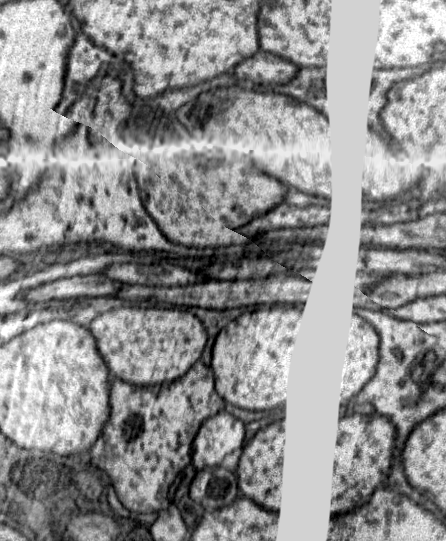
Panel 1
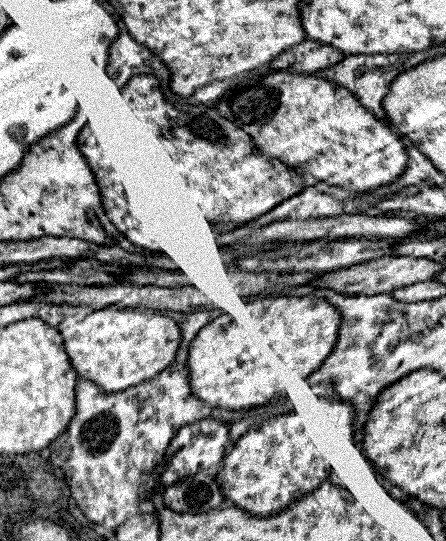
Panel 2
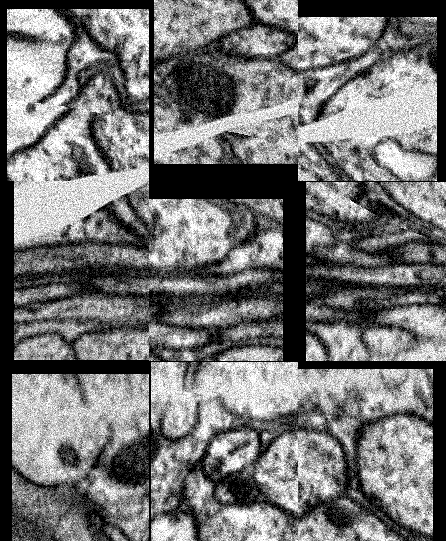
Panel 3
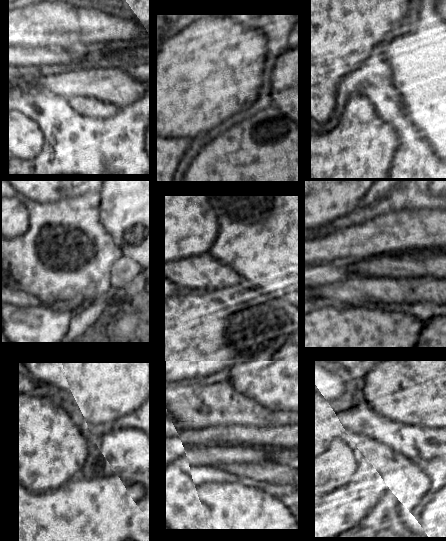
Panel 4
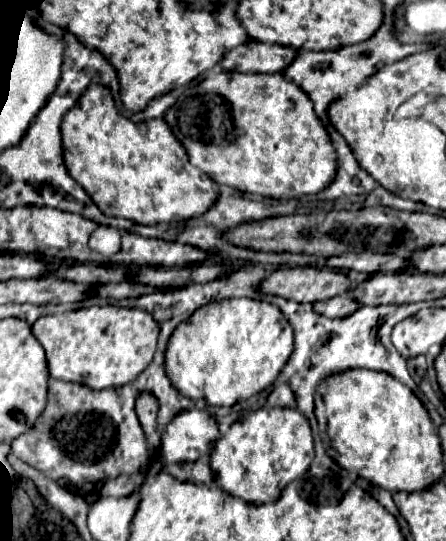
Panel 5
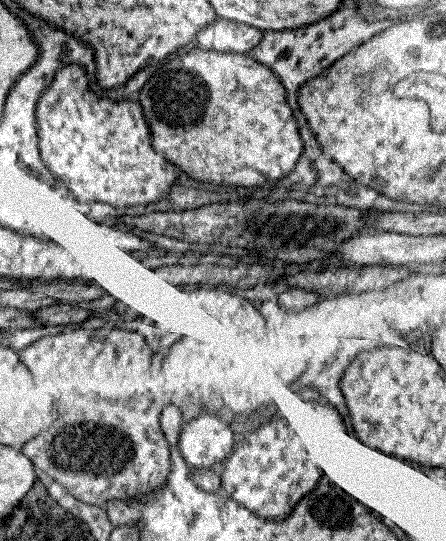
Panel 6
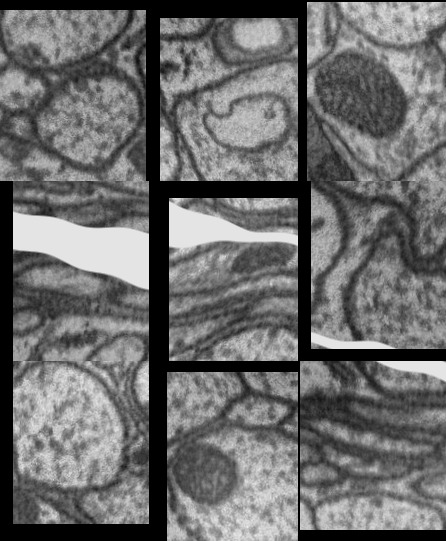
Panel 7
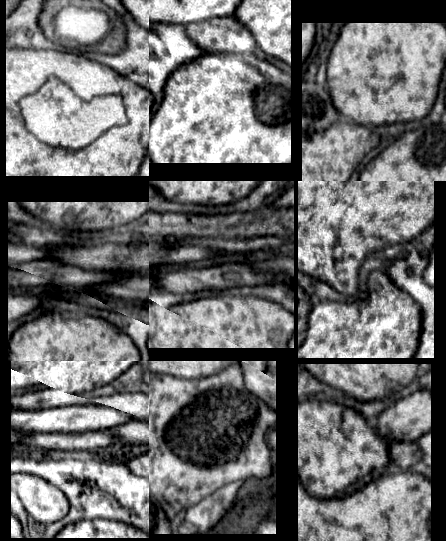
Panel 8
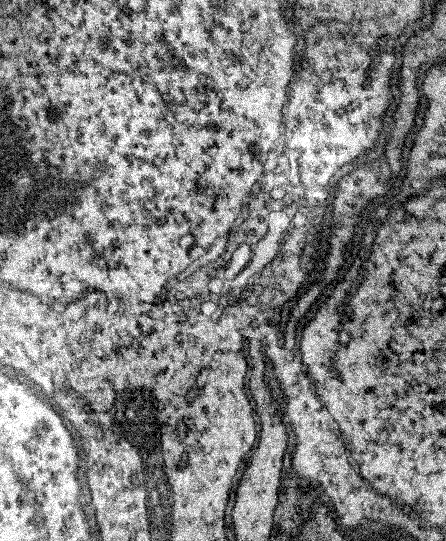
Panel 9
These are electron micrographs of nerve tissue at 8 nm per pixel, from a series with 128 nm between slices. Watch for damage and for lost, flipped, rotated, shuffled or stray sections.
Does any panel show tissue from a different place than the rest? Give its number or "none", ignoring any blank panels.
9

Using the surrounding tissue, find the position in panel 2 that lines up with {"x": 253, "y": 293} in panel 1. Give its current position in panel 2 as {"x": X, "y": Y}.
{"x": 260, "y": 282}

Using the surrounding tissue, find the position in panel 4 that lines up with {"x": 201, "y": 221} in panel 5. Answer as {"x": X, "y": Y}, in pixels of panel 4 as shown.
{"x": 270, "y": 404}

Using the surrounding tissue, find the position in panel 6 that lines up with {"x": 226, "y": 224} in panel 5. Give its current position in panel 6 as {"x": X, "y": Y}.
{"x": 203, "y": 214}

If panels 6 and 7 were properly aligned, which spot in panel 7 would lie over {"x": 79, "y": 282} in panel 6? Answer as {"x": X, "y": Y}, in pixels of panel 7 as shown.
{"x": 415, "y": 459}

